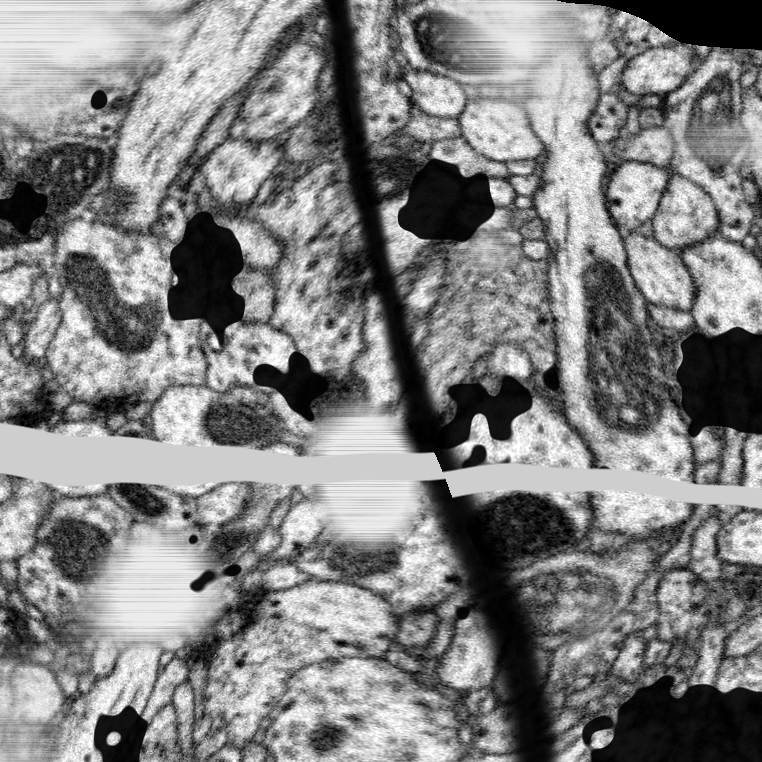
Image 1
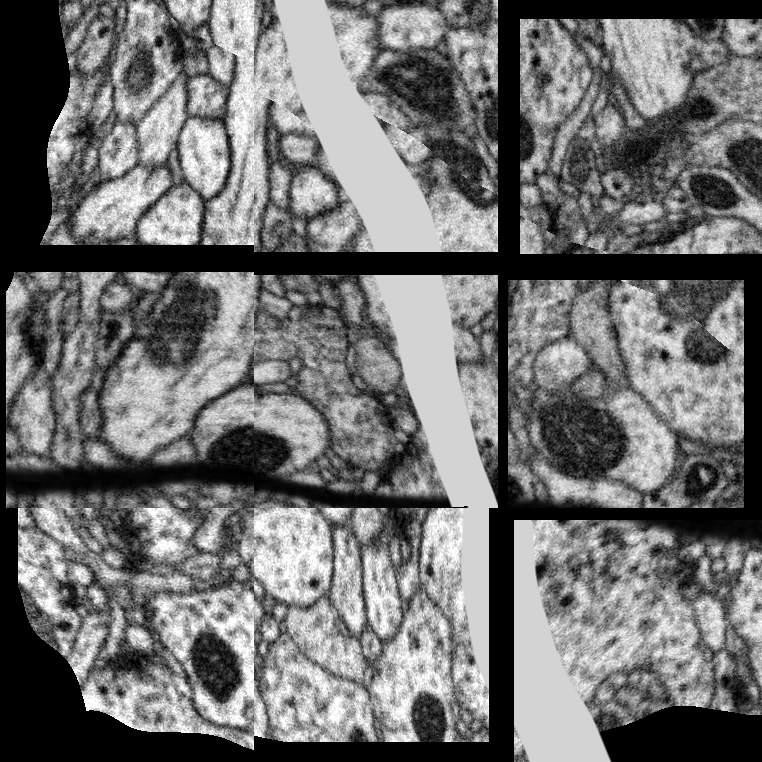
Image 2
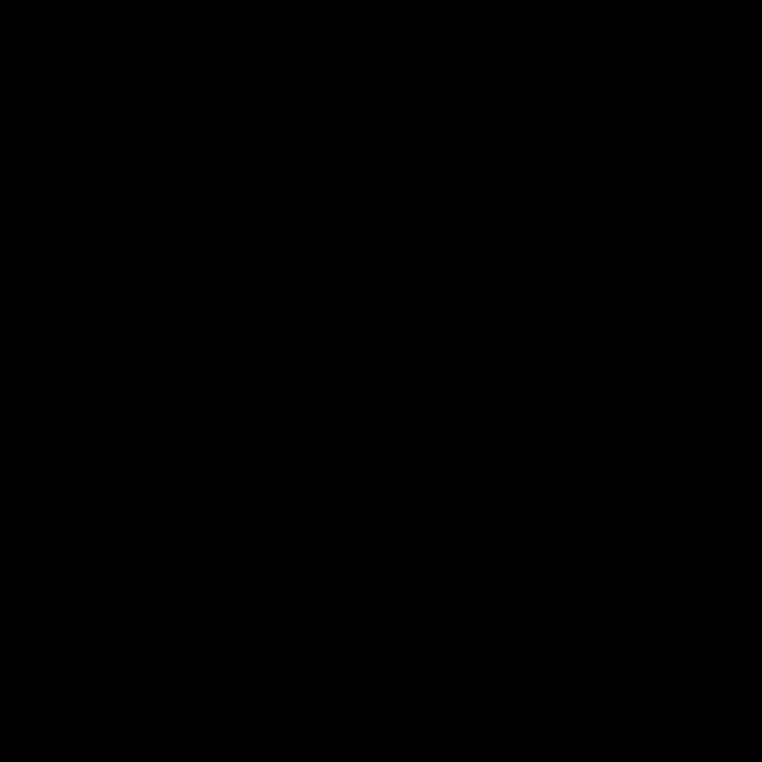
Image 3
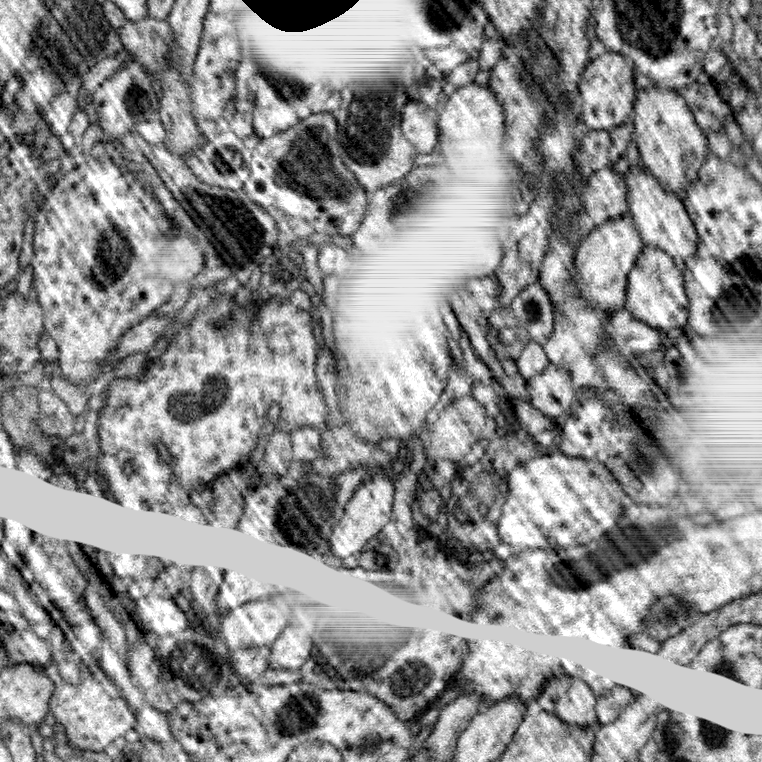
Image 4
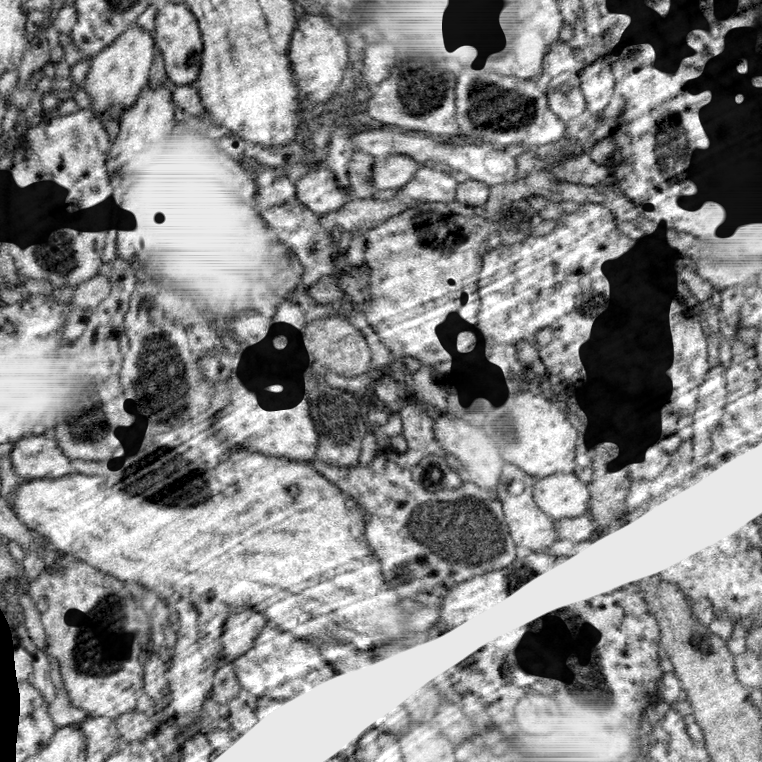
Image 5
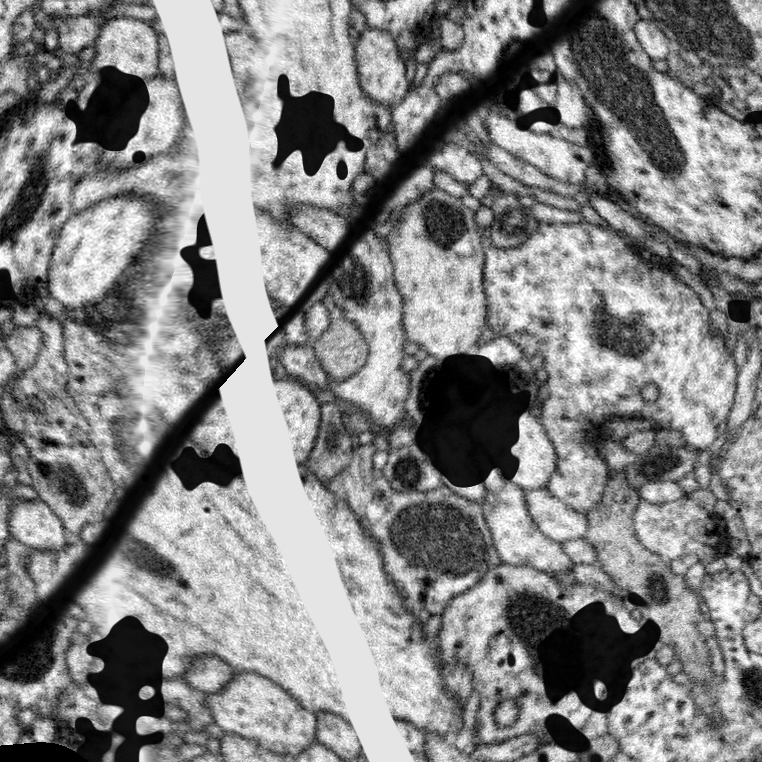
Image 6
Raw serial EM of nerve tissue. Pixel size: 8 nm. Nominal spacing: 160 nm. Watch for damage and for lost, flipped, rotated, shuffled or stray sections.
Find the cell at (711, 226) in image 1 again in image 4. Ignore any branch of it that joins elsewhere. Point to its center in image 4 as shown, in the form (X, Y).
(669, 145)

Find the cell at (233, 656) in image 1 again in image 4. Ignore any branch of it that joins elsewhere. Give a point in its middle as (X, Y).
(235, 745)

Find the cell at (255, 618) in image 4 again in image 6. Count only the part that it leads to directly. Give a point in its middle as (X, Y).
(557, 520)

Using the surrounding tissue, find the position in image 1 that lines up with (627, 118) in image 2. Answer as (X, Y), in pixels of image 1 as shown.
(261, 76)

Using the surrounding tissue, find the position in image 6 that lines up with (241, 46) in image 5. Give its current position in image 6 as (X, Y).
(298, 74)

